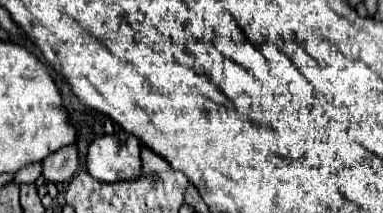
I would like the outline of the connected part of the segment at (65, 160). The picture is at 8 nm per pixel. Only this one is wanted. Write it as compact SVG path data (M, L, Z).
M64 146L58 152L50 154L44 162L44 178L52 182L66 182L78 168L78 146Z

